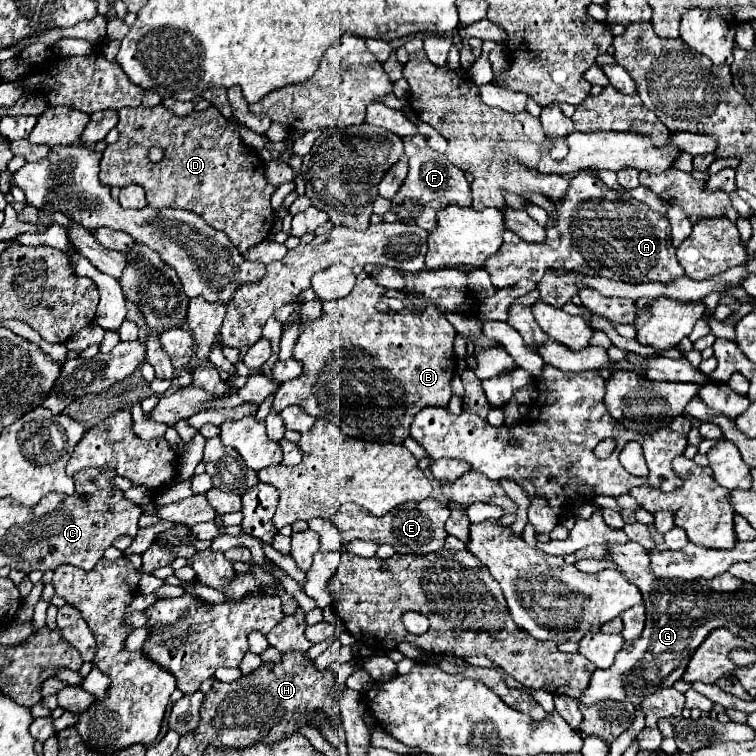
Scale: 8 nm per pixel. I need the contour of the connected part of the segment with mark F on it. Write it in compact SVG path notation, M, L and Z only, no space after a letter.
M408 137L406 139L406 159L410 163L408 177L396 197L392 199L392 207L384 215L384 221L400 221L400 223L410 223L418 225L426 231L436 229L436 211L458 205L458 207L470 207L472 205L472 193L470 193L470 183L466 181L466 175L462 169L454 167L444 155L438 151L430 149L424 145L424 137Z

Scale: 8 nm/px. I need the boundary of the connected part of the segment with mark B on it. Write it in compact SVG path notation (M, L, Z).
M372 279L358 283L352 293L340 301L326 301L322 315L316 321L304 321L294 345L294 359L304 365L304 373L284 383L274 397L272 411L280 413L288 405L300 405L312 417L320 417L338 425L346 435L366 441L402 443L410 435L414 415L424 407L448 407L452 391L450 379L456 373L454 339L456 331L446 317L426 299L420 299L420 311L390 311L378 313L376 301L386 289Z

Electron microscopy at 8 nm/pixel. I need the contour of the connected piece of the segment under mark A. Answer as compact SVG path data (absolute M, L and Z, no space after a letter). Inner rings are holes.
M580 171L570 179L564 201L556 205L558 221L556 225L548 221L544 243L526 243L516 233L506 231L504 247L500 247L500 251L486 261L486 271L490 273L494 287L514 287L516 281L524 277L538 283L548 267L560 273L578 271L630 283L672 283L672 279L682 277L684 269L680 267L676 249L670 243L668 219L650 211L640 201L606 189L610 187L604 185L594 173ZM586 189L600 191L586 197Z

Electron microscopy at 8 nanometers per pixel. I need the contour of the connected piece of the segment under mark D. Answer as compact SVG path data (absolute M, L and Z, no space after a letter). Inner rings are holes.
M164 105L156 107L122 107L118 109L118 125L120 139L114 145L108 145L102 161L100 161L100 181L108 187L126 187L126 185L140 185L146 191L146 201L154 209L188 209L198 213L210 227L224 231L240 255L246 255L248 249L258 245L270 235L274 211L270 207L270 197L276 187L266 181L264 163L246 147L240 137L238 129L228 123L216 107L206 111L194 111L186 117L172 115L170 109ZM150 147L160 147L164 151L162 161L154 163L148 157Z

